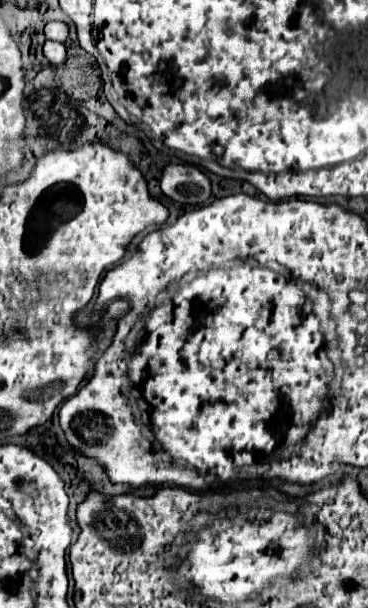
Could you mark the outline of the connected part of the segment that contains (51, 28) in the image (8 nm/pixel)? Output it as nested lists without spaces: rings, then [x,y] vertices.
[[[48,22],[44,28],[44,34],[48,40],[64,42],[68,38],[68,26],[64,22]]]

